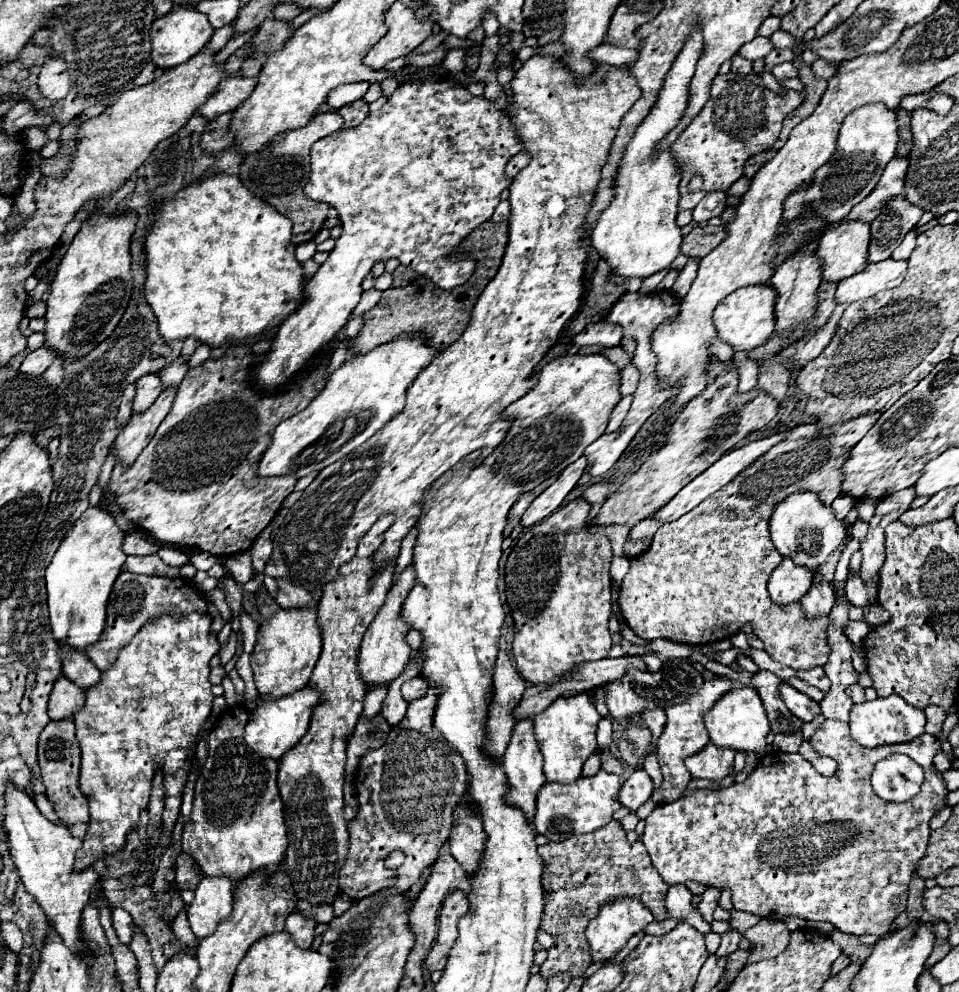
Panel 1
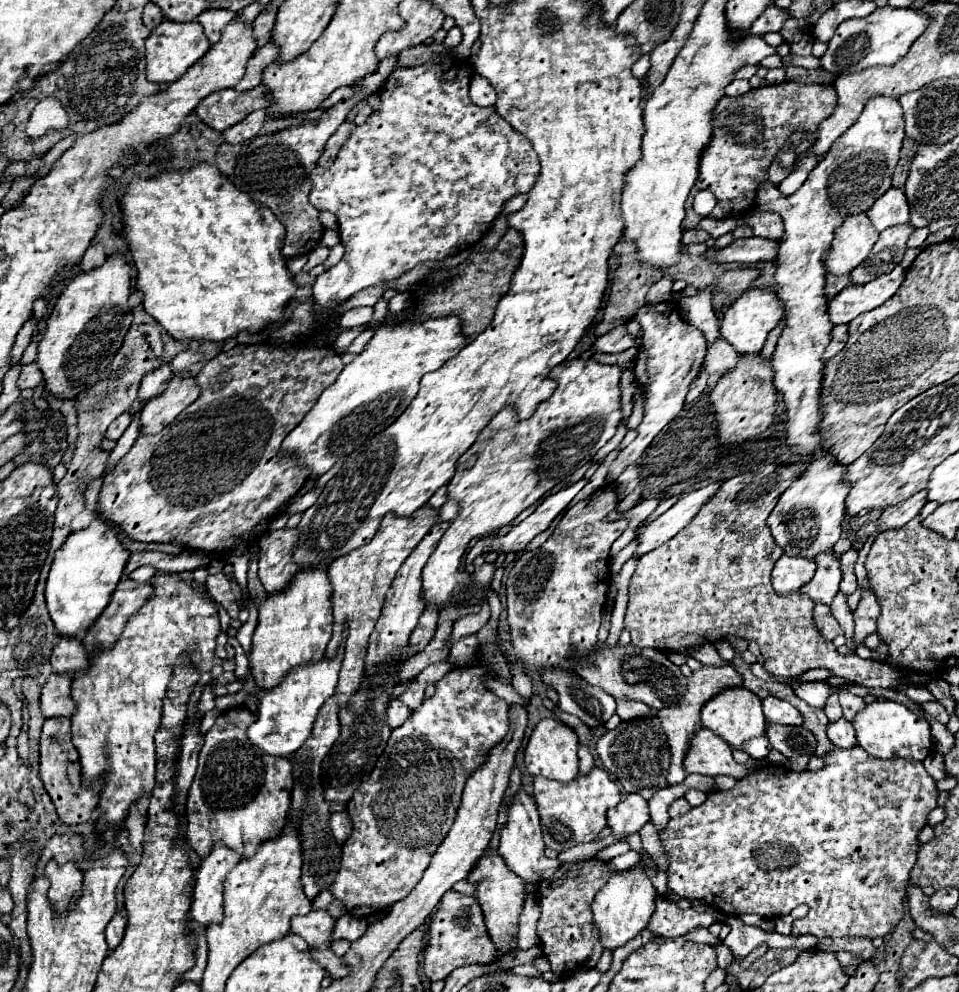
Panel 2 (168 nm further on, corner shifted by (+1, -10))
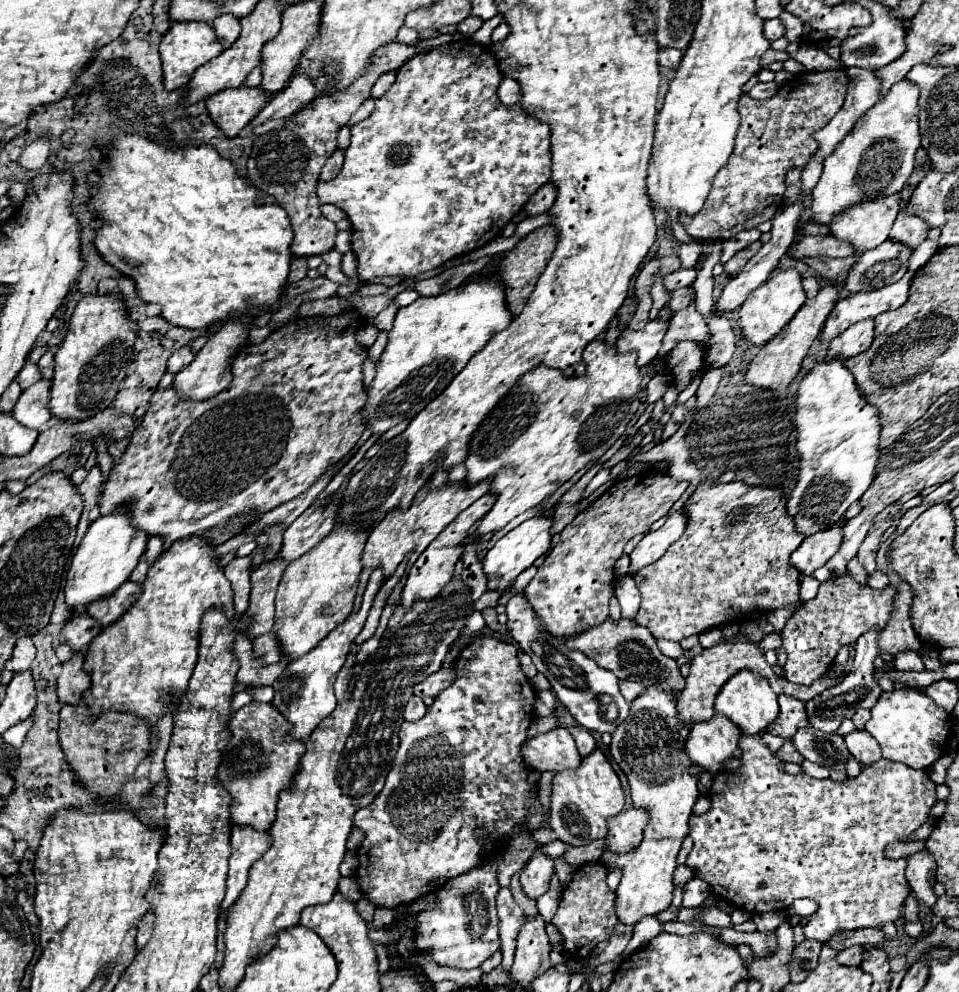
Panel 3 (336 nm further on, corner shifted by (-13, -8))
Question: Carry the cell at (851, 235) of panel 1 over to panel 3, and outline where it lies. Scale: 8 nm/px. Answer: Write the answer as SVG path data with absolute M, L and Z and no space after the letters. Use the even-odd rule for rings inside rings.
M898 194L866 200L854 204L854 208L846 208L846 212L830 224L830 230L838 240L850 240L858 252L866 252L888 240L898 210Z

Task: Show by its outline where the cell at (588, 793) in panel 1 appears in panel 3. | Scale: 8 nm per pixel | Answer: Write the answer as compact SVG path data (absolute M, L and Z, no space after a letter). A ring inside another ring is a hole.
M596 748L590 756L582 758L582 764L576 770L558 772L552 780L552 802L550 802L550 826L558 838L572 846L586 846L592 840L604 838L606 818L616 816L624 808L624 790L610 762Z

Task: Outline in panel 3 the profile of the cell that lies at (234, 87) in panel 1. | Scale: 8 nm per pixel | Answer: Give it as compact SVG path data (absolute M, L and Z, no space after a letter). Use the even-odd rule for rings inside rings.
M226 88L206 98L206 110L226 138L236 138L242 128L270 102L260 88Z

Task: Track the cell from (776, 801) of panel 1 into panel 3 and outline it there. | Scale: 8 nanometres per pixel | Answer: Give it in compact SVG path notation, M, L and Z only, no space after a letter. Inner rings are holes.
M760 734L758 736L742 736L742 740L738 742L738 748L742 750L740 768L734 770L734 772L720 772L712 780L712 788L710 788L712 808L710 808L710 812L690 818L690 838L694 840L694 848L688 854L686 864L694 870L696 878L708 882L710 888L714 890L714 894L718 894L722 900L732 902L736 908L746 910L746 912L780 912L780 910L792 906L792 902L796 898L816 900L820 904L820 908L818 908L816 914L810 916L810 922L804 926L804 934L806 934L806 938L812 938L812 940L818 940L818 942L826 942L838 930L882 928L886 922L896 922L900 912L904 910L904 900L908 896L908 882L906 882L906 876L904 876L906 858L888 860L888 858L884 858L884 850L886 850L888 844L900 842L900 838L916 832L928 820L928 814L930 814L932 806L936 804L936 784L928 778L928 774L924 770L908 768L906 764L900 764L900 762L880 760L880 762L872 764L870 768L864 768L858 778L854 778L854 780L846 778L844 782L836 784L832 780L814 780L806 774L790 776L784 770L784 762L772 750L766 748Z

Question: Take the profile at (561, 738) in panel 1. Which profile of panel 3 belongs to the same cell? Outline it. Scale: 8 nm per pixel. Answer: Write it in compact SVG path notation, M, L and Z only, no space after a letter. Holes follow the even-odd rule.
M562 726L546 734L528 738L522 746L522 756L530 768L536 768L540 772L562 772L580 766L580 754L576 750L574 738Z

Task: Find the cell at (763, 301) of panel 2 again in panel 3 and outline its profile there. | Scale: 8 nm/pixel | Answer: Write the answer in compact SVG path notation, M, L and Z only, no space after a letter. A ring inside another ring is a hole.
M790 268L768 278L746 298L746 302L738 310L738 324L740 324L744 338L748 338L752 344L760 344L760 346L766 344L792 320L792 316L798 312L804 300L806 300L806 292L802 290L798 270Z

